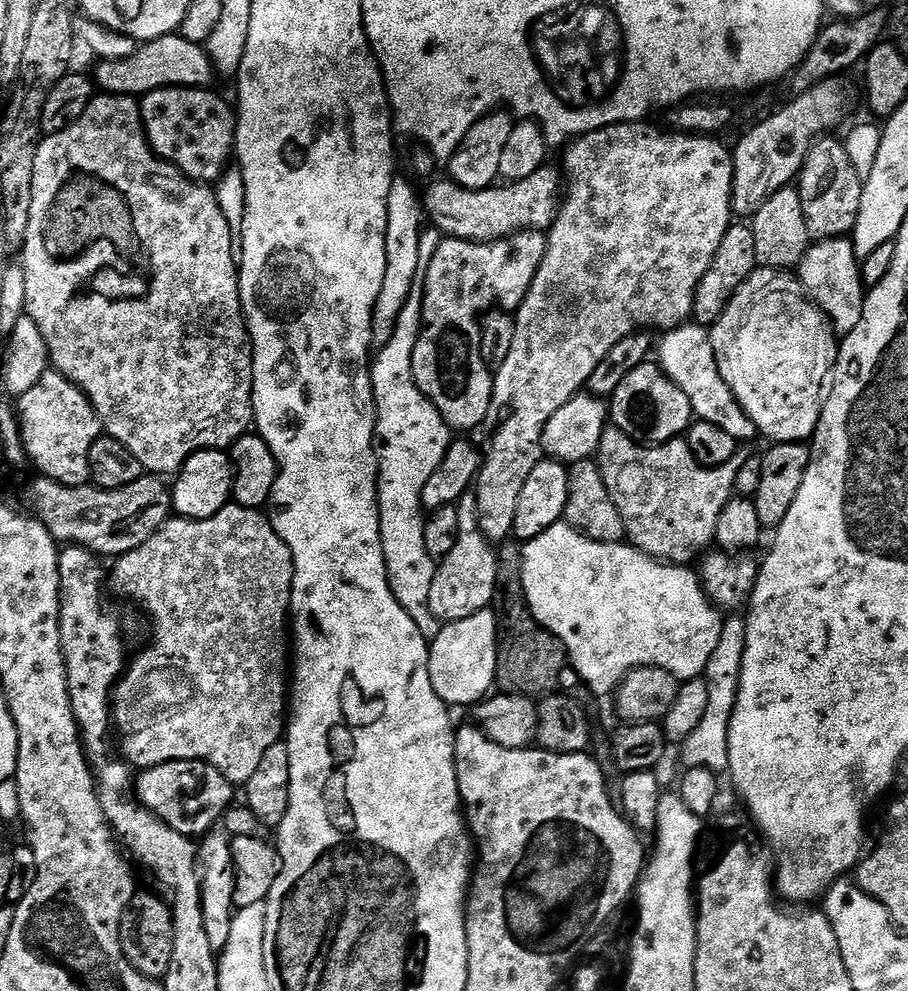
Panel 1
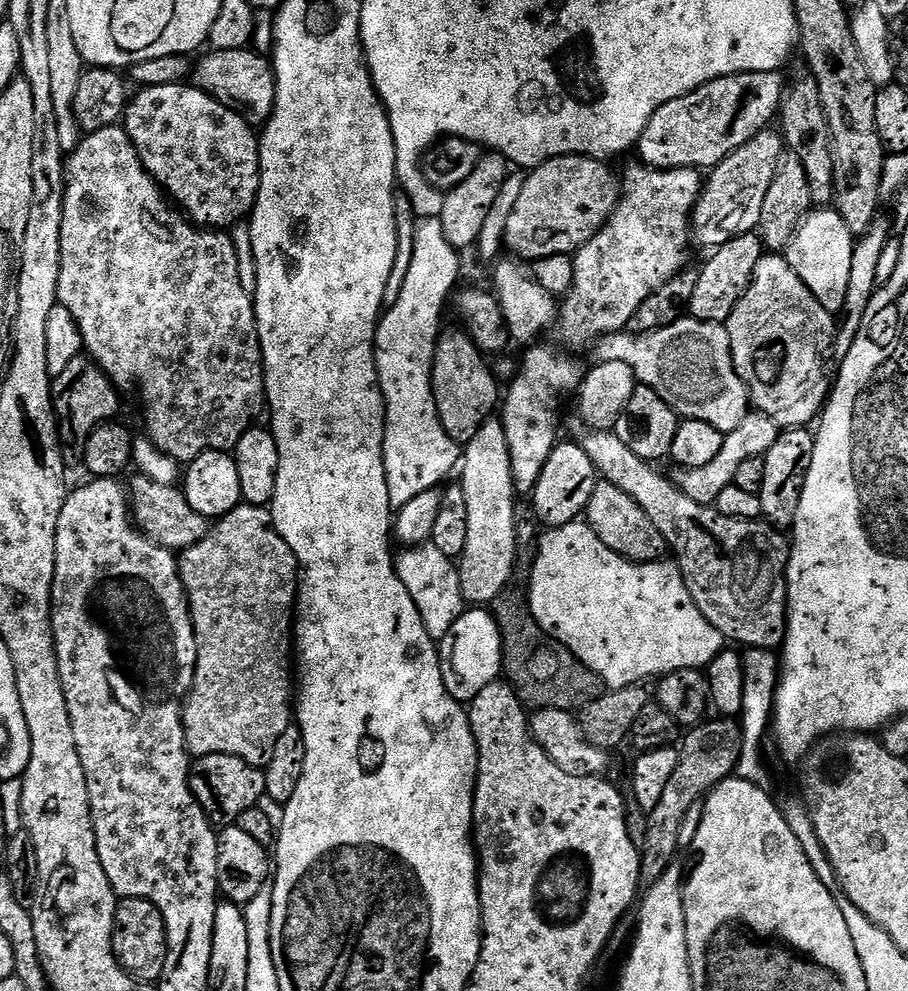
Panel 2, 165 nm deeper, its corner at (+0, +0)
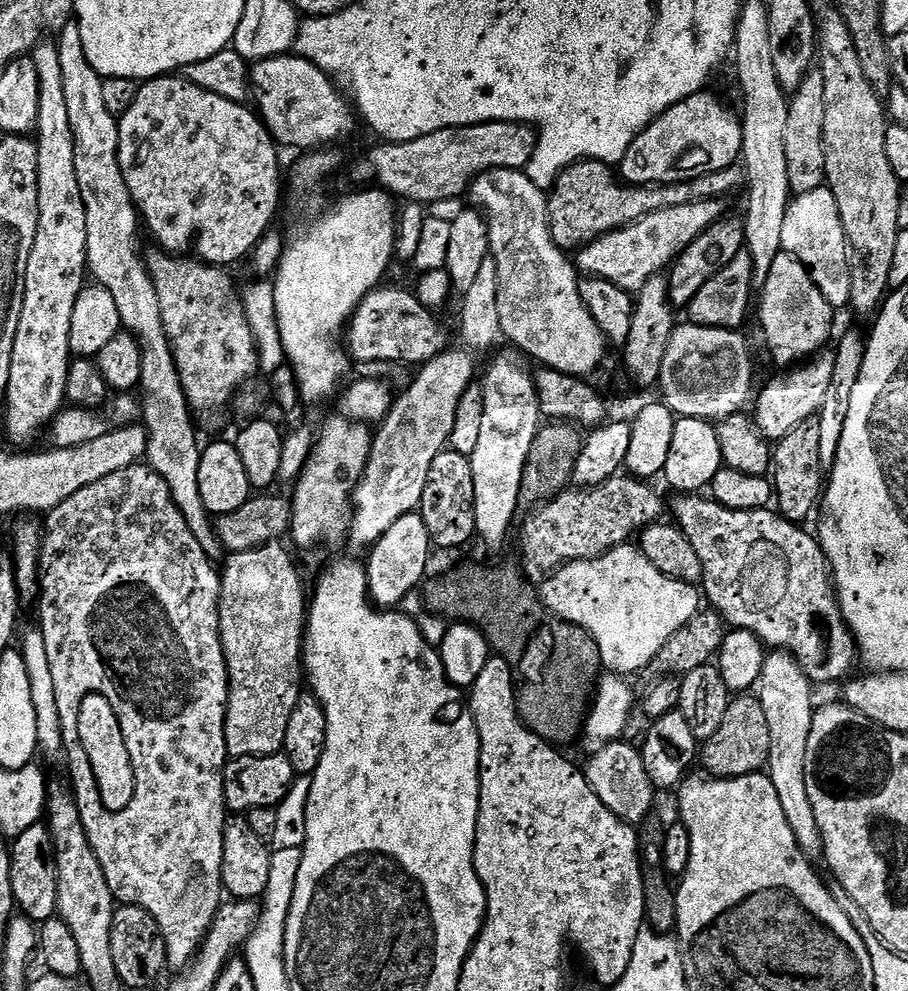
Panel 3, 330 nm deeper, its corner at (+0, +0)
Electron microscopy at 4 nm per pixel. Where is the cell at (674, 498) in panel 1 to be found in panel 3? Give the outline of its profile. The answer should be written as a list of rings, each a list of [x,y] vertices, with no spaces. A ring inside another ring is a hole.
[[[821,350],[803,366],[792,366],[785,372],[788,372],[785,376],[774,377],[756,400],[754,423],[770,442],[781,440],[794,427],[802,426],[806,418],[819,413],[822,402],[826,402],[826,393],[830,391],[830,378],[834,376],[834,355],[831,351]]]

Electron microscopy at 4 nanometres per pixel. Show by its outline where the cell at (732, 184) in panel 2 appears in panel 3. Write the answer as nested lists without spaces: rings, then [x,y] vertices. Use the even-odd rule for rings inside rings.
[[[719,199],[703,200],[646,214],[646,218],[608,232],[584,245],[575,253],[575,267],[584,276],[597,276],[606,282],[614,282],[614,286],[622,290],[639,294],[646,282],[650,282],[650,278],[661,275],[684,248],[690,246],[694,238],[698,238],[698,234],[705,232],[711,224],[725,215],[721,204],[723,203]]]

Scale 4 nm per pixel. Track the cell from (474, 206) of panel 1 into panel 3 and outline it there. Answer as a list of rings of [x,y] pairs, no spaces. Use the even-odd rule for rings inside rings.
[[[585,158],[567,165],[568,168],[556,180],[552,192],[548,196],[548,225],[552,231],[552,237],[558,247],[565,250],[579,250],[592,240],[604,236],[636,220],[646,218],[646,214],[654,214],[658,210],[670,210],[674,206],[686,206],[690,202],[702,202],[703,200],[717,200],[725,198],[731,192],[736,192],[745,187],[746,173],[739,163],[731,164],[721,172],[702,174],[698,178],[690,178],[686,182],[677,184],[653,184],[651,186],[637,186],[625,184],[619,175],[609,165],[603,164],[599,158]]]

